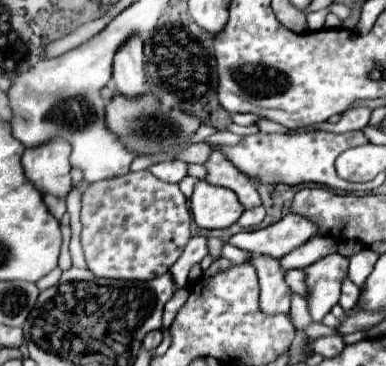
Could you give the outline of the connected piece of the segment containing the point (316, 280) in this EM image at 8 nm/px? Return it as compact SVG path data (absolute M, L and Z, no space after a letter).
M338 252L321 258L307 268L307 284L311 292L307 304L315 322L321 322L323 316L337 304L343 280L347 278L347 268L349 258Z

